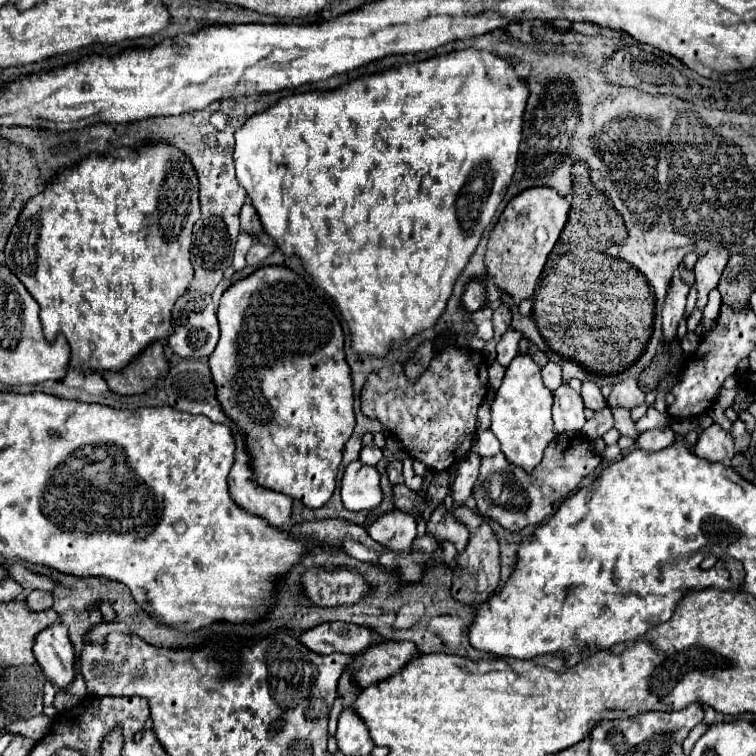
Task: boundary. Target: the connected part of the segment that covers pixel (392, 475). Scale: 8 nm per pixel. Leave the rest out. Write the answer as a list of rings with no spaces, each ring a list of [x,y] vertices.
[[[393,461],[391,465],[389,465],[389,469],[387,469],[387,473],[389,473],[389,481],[393,483],[393,485],[401,485],[403,483],[403,471],[401,471],[403,467],[401,467],[401,461]]]

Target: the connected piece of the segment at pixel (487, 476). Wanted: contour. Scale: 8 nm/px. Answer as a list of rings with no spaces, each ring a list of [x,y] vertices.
[[[559,435],[557,443],[545,451],[545,459],[541,461],[541,467],[533,475],[525,475],[519,467],[513,467],[503,453],[495,457],[483,457],[479,467],[479,477],[473,487],[473,497],[477,501],[477,509],[481,515],[499,521],[509,531],[521,531],[523,527],[541,523],[547,519],[553,511],[551,505],[555,505],[559,499],[567,497],[567,493],[575,491],[579,481],[589,475],[597,465],[601,463],[601,457],[595,457],[591,453],[589,441],[579,435]]]

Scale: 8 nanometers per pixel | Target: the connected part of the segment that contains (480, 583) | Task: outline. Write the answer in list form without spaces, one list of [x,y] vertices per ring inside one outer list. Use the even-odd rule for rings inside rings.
[[[465,505],[457,507],[453,511],[453,517],[461,525],[465,525],[471,535],[467,549],[463,551],[463,555],[457,557],[457,567],[453,575],[453,595],[463,603],[469,603],[469,597],[471,597],[473,605],[481,605],[485,603],[485,599],[489,599],[489,595],[493,595],[493,591],[499,585],[499,543],[489,523],[479,513],[469,511]]]

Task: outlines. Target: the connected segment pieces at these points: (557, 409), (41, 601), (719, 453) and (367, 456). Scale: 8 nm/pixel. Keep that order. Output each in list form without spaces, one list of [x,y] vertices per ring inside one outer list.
[[[561,385],[555,393],[553,405],[553,421],[559,433],[579,433],[585,425],[585,407],[579,393],[575,393],[569,385]]]
[[[31,591],[27,595],[27,605],[31,611],[47,611],[53,607],[53,595],[45,593],[45,591]]]
[[[717,423],[703,429],[697,443],[695,443],[695,455],[705,461],[725,461],[735,455],[733,437],[723,431]]]
[[[363,447],[361,449],[361,459],[359,459],[361,463],[375,467],[381,459],[383,459],[383,451],[381,449],[377,449],[377,447]]]

